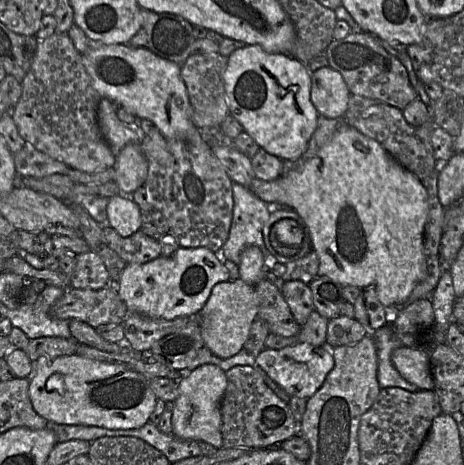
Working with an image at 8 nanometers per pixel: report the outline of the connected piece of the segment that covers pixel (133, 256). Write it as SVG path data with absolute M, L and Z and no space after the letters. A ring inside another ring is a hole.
M107 223L102 224L103 234L109 247L114 250L126 264L142 264L161 256L158 240L138 230L129 237L120 236Z

